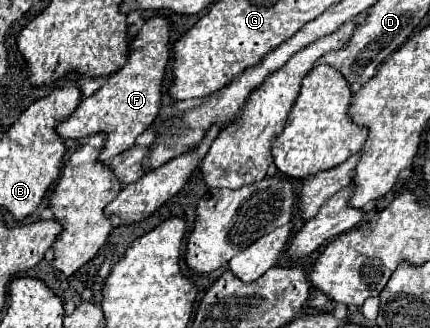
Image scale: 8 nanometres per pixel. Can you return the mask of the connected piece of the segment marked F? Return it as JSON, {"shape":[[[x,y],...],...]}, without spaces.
{"shape":[[[153,16],[145,22],[145,26],[135,36],[129,60],[127,64],[111,74],[111,78],[89,98],[83,98],[77,110],[57,126],[57,132],[69,140],[69,138],[83,138],[97,132],[107,132],[105,148],[101,150],[99,158],[103,162],[111,160],[115,154],[131,148],[135,144],[135,138],[153,124],[159,108],[161,108],[161,96],[163,96],[163,80],[165,80],[165,68],[169,66],[169,38],[171,38],[173,24],[165,16]]]}

